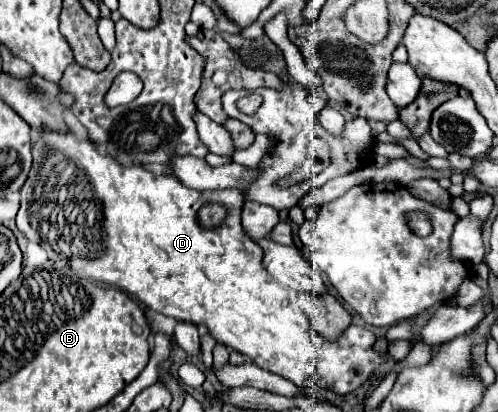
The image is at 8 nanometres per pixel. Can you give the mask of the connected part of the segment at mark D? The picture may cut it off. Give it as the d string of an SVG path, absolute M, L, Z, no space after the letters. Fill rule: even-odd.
M72 131L38 133L32 145L32 157L34 163L28 181L22 185L22 207L16 225L30 241L38 241L46 249L50 261L66 261L72 269L84 271L94 281L136 295L162 315L206 327L218 343L248 355L258 367L286 377L300 389L322 387L346 395L362 387L372 371L386 363L384 353L374 351L376 337L368 329L350 325L338 341L324 341L310 331L306 315L286 299L286 287L278 285L264 269L260 245L244 233L240 221L240 189L204 193L184 187L174 175L154 175L140 165L120 167L114 157L100 155L92 141L80 141ZM208 201L222 203L230 209L228 219L218 229L202 229L194 221L196 211Z

